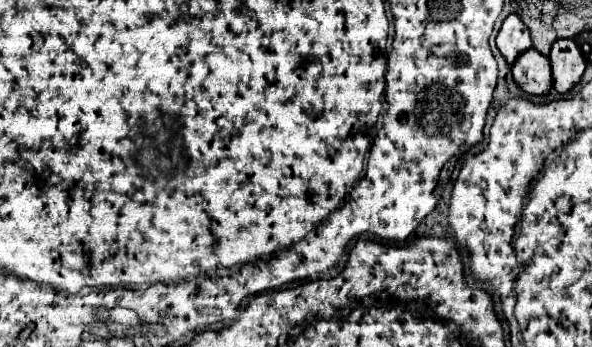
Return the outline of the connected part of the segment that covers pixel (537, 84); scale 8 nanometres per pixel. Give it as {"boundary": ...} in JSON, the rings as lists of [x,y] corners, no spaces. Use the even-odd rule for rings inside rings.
{"boundary":[[[530,47],[530,51],[518,55],[512,65],[512,75],[518,87],[530,95],[546,95],[552,87],[550,63],[544,55]]]}

